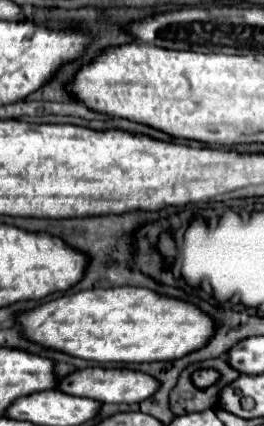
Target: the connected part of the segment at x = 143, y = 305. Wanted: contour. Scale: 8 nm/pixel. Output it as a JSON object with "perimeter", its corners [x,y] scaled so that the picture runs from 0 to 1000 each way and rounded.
{"perimeter":[[[511,671],[314,681],[231,695],[80,737],[72,756],[95,789],[155,812],[322,845],[473,854],[693,840],[784,812],[822,779],[822,751],[746,714]]]}

